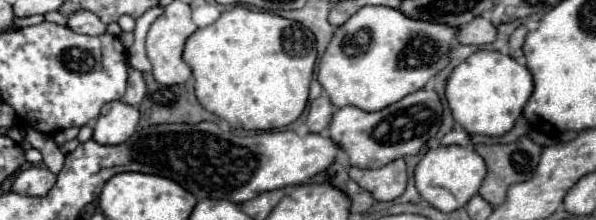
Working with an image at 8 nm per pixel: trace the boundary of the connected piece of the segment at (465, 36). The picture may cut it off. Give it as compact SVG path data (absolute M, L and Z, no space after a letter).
M486 16L466 22L466 26L460 26L456 32L458 44L482 46L482 44L490 44L494 38L496 38L496 28L492 26L492 22Z

